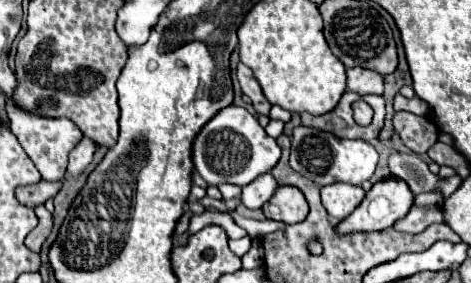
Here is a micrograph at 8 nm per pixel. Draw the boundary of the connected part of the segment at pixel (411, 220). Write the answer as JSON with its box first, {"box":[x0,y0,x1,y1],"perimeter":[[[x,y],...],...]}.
{"box":[393,207,443,233],"perimeter":[[[411,207],[411,211],[407,213],[407,217],[395,221],[393,227],[399,229],[399,231],[403,231],[403,233],[421,233],[421,231],[425,231],[433,223],[443,223],[441,209]]]}

